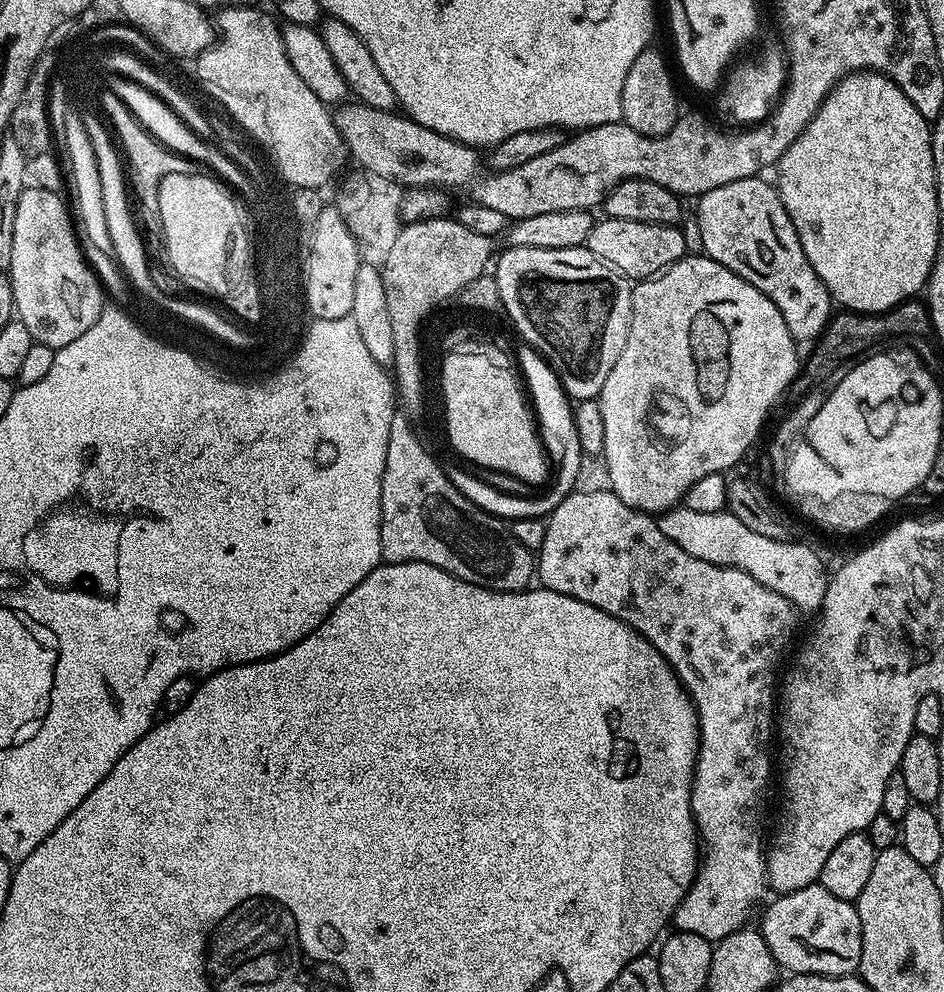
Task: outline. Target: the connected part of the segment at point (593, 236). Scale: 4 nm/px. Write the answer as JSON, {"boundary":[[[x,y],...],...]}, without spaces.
{"boundary":[[[603,219],[595,221],[589,232],[586,246],[602,262],[606,262],[633,282],[660,275],[671,264],[677,264],[679,260],[683,260],[689,251],[683,234],[679,232],[681,229],[675,224]]]}

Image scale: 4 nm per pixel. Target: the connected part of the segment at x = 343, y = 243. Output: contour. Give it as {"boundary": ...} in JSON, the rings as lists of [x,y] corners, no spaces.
{"boundary":[[[335,206],[324,208],[316,216],[316,225],[312,228],[312,241],[306,244],[306,255],[302,260],[303,303],[307,311],[312,311],[317,321],[340,322],[351,313],[354,306],[354,274],[358,274],[362,263],[361,245],[347,229],[343,215]]]}

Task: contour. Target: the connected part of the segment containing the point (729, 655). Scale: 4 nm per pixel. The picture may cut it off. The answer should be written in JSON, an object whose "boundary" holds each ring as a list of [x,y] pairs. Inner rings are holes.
{"boundary":[[[611,489],[604,490],[575,490],[568,495],[557,508],[552,511],[545,521],[546,528],[544,542],[538,551],[538,580],[539,583],[555,593],[566,594],[567,597],[578,598],[588,605],[597,606],[604,613],[626,622],[637,632],[641,632],[646,639],[664,655],[666,662],[676,672],[692,705],[696,707],[696,717],[700,727],[700,749],[696,755],[696,773],[692,775],[692,817],[696,819],[696,830],[699,843],[702,845],[702,855],[696,870],[696,880],[690,890],[680,899],[680,905],[671,918],[677,932],[698,934],[702,938],[713,942],[726,938],[726,934],[734,934],[739,928],[745,927],[756,907],[761,907],[760,899],[764,891],[769,891],[768,862],[766,859],[766,836],[764,840],[764,807],[768,804],[768,783],[774,776],[774,697],[778,692],[778,676],[780,659],[796,632],[796,616],[798,609],[782,594],[770,590],[770,586],[762,586],[758,578],[750,578],[746,570],[738,570],[721,564],[702,562],[702,558],[694,558],[694,554],[686,554],[678,542],[670,542],[666,534],[662,534],[659,523],[649,514],[640,512],[636,508],[626,506]]]}

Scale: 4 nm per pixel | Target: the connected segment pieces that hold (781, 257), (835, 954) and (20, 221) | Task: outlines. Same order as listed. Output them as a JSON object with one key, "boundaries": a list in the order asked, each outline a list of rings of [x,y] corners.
{"boundaries":[[[[760,176],[742,178],[738,182],[726,182],[726,186],[718,186],[705,196],[699,197],[696,208],[696,224],[700,227],[700,244],[703,255],[726,266],[734,274],[738,274],[746,282],[750,282],[786,318],[786,326],[792,337],[798,342],[812,342],[828,327],[828,321],[834,315],[834,301],[826,290],[822,278],[814,274],[814,266],[806,258],[802,250],[802,242],[798,238],[798,230],[794,230],[794,222],[790,222],[790,214],[782,202],[779,191],[772,188]]],[[[818,882],[802,890],[777,895],[775,899],[768,909],[763,909],[764,921],[758,924],[758,930],[766,938],[766,946],[770,946],[770,952],[774,954],[781,969],[789,968],[789,973],[810,976],[851,976],[859,969],[862,958],[862,922],[858,922],[853,901],[834,898],[834,894],[830,894],[830,890]]],[[[24,189],[22,198],[18,198],[18,214],[14,218],[14,254],[7,271],[15,315],[24,323],[26,330],[30,330],[35,343],[54,349],[66,346],[74,342],[74,338],[82,338],[82,334],[91,332],[106,307],[105,290],[81,252],[77,229],[72,229],[68,208],[60,198],[60,192]]]]}

